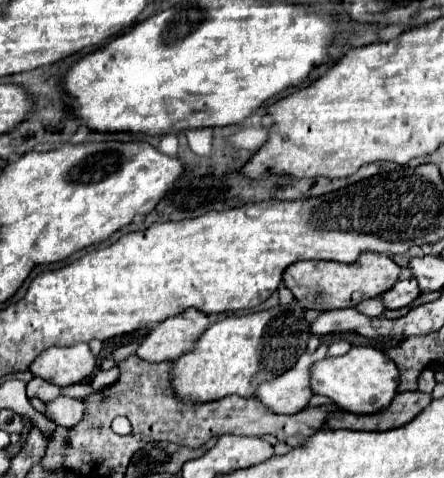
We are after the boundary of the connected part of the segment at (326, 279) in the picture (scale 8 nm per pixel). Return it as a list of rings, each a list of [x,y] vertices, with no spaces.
[[[360,253],[356,263],[336,263],[336,261],[300,261],[292,263],[284,271],[284,285],[294,293],[306,309],[344,309],[356,307],[360,301],[386,293],[398,279],[400,267],[382,253]]]

